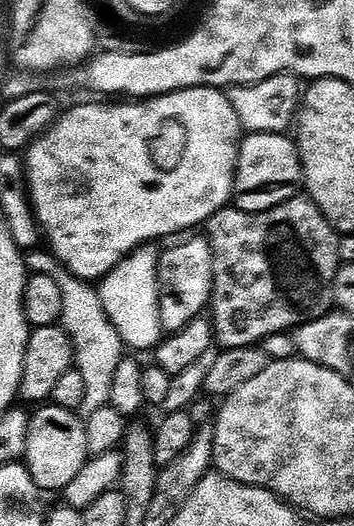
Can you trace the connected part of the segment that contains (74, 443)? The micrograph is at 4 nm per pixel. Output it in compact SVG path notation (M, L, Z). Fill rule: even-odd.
M52 403L40 406L38 413L34 412L29 419L29 434L27 435L27 451L23 464L29 469L31 479L39 489L57 489L63 491L79 471L83 471L85 462L91 454L88 449L86 422L72 409L64 409Z

